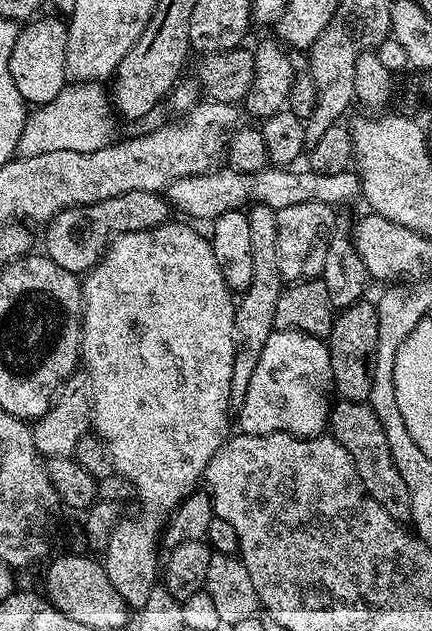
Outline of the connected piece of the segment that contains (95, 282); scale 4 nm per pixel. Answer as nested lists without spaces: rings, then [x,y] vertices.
[[[171,219],[165,225],[155,225],[152,229],[141,229],[131,233],[122,233],[114,238],[107,247],[97,265],[81,278],[82,283],[82,347],[80,361],[84,372],[90,378],[90,395],[92,398],[92,429],[96,436],[106,446],[110,456],[113,472],[125,479],[134,488],[136,501],[142,504],[142,514],[139,517],[130,517],[119,520],[110,530],[110,537],[104,546],[104,564],[108,579],[112,579],[112,587],[120,591],[122,598],[131,610],[139,611],[147,602],[149,593],[160,581],[160,534],[164,529],[164,522],[174,512],[177,505],[181,505],[185,497],[195,492],[197,483],[205,474],[208,463],[216,455],[220,446],[225,445],[228,434],[232,429],[232,409],[230,413],[230,388],[234,385],[234,349],[236,338],[234,335],[235,298],[232,291],[224,283],[224,275],[220,271],[220,263],[216,263],[216,255],[212,251],[209,240],[201,237],[190,225],[181,225],[177,219]]]

